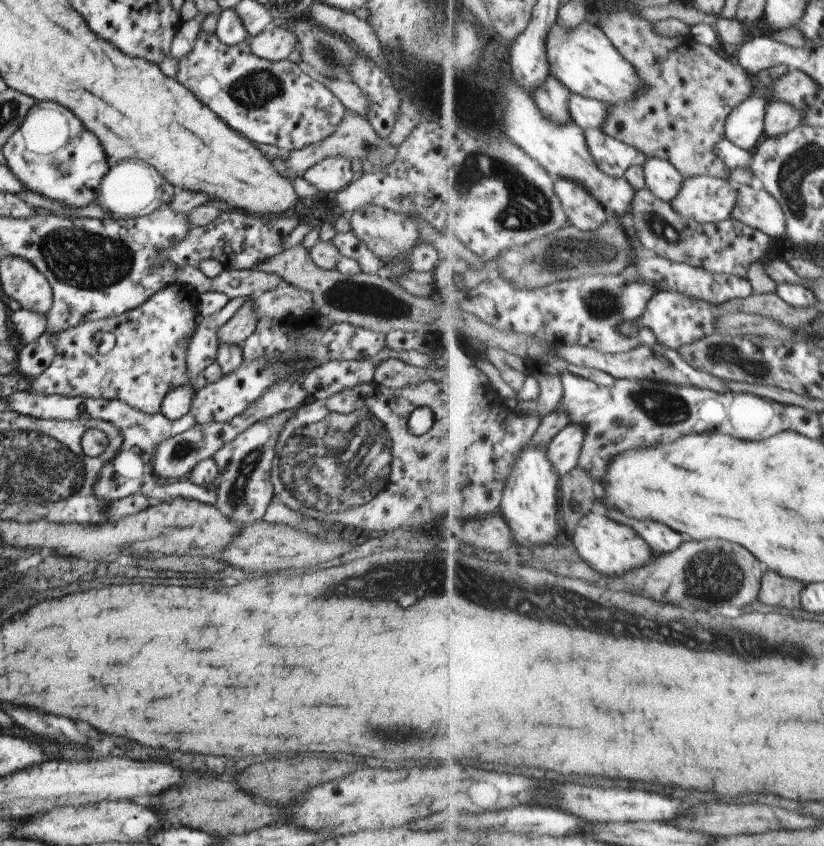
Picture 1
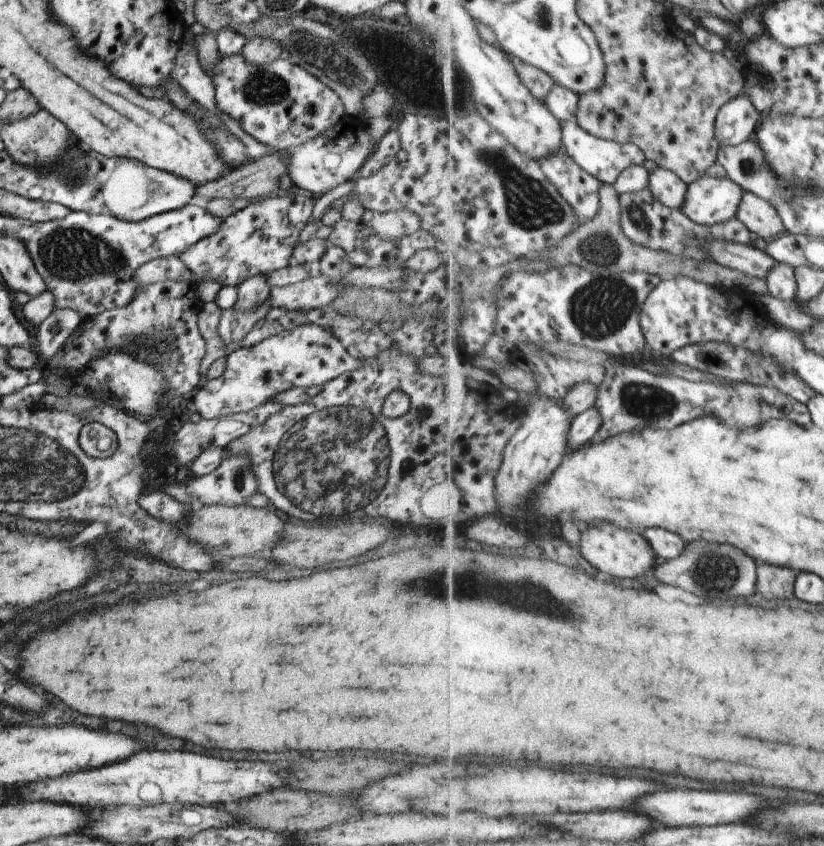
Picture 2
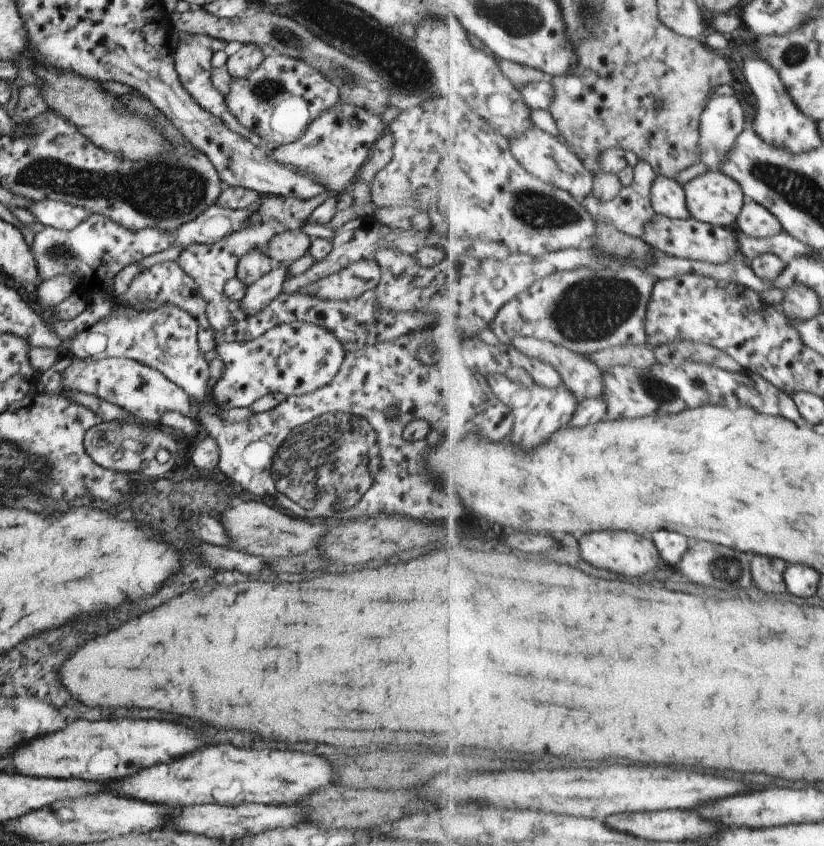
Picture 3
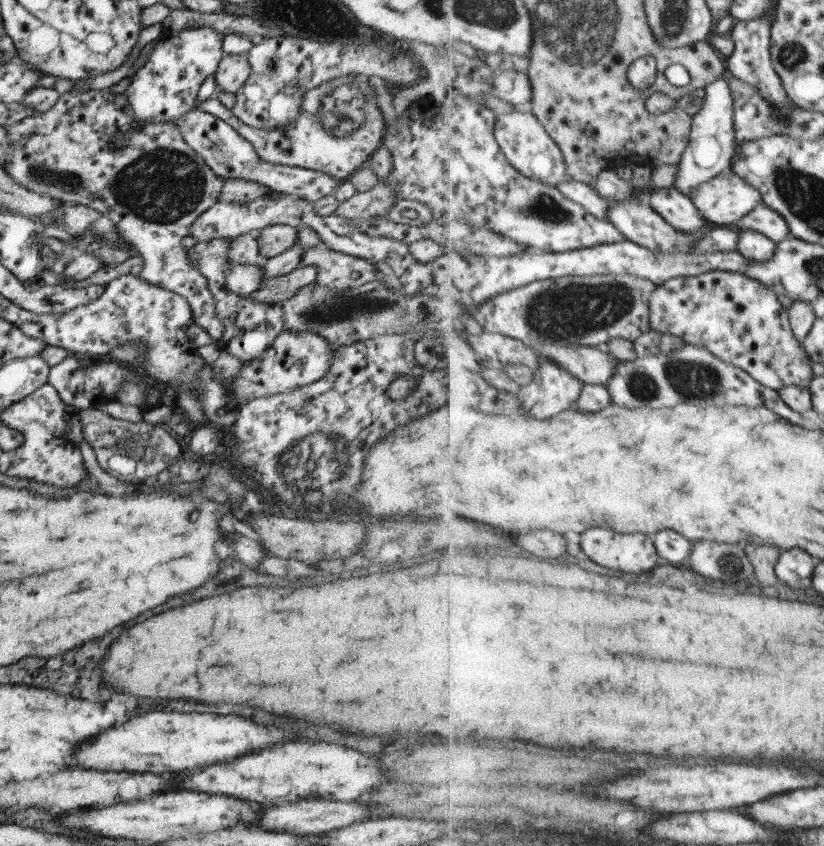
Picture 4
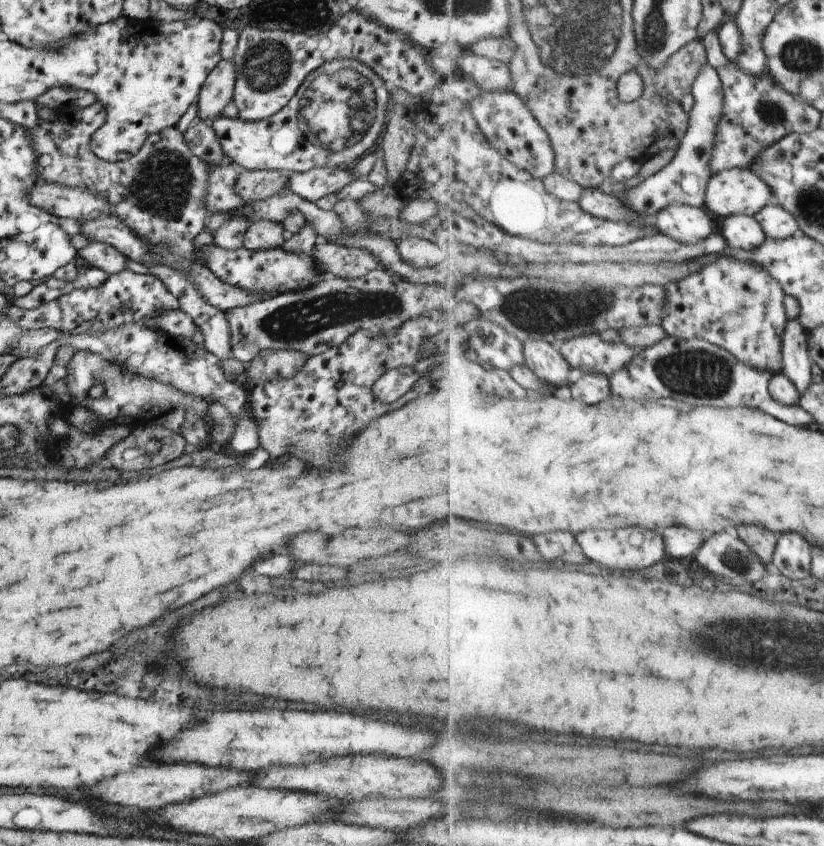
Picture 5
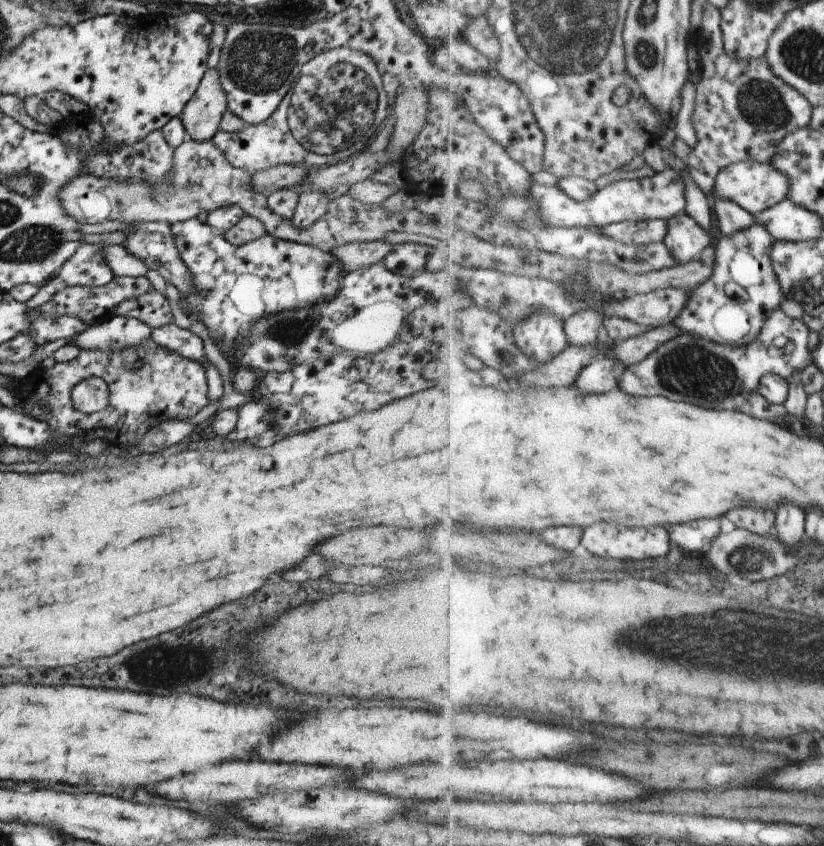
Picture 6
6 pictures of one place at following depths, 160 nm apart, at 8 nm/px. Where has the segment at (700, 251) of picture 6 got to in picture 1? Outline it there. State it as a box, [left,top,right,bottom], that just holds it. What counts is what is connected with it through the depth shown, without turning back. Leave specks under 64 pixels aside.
[643,157,685,203]

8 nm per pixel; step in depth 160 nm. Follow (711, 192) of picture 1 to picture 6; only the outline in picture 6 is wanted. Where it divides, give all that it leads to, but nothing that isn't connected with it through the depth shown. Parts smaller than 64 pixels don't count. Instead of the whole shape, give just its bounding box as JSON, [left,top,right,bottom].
[713,160,792,216]

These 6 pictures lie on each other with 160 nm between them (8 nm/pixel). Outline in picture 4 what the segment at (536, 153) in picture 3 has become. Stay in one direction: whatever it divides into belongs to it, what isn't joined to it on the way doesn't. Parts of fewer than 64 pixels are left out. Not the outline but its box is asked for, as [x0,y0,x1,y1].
[495,108,568,186]

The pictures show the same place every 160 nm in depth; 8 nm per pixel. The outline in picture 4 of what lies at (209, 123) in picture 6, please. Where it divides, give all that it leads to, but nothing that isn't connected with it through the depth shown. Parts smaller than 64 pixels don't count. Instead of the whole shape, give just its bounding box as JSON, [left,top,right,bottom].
[214,53,250,93]

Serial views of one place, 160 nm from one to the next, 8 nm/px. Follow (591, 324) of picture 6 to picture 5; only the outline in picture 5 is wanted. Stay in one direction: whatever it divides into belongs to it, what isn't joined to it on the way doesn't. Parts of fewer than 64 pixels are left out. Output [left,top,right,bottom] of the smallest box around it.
[558,332,639,377]

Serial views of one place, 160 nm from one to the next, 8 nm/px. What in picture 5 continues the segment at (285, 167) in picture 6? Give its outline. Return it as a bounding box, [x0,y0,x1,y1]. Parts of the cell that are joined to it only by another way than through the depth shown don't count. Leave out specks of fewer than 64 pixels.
[233,169,286,203]

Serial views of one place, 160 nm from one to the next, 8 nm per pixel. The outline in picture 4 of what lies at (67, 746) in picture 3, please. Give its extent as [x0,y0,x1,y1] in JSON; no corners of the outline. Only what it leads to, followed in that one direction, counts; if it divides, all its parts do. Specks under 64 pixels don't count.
[71,710,293,774]

